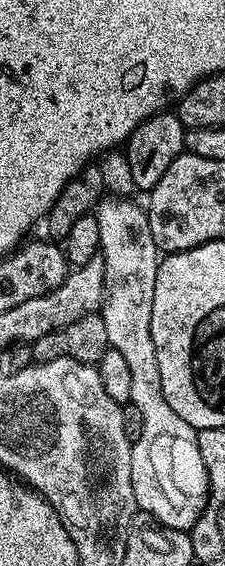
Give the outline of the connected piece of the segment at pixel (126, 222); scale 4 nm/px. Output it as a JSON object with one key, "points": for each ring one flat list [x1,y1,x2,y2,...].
{"points":[[105,197,97,204,95,214,97,216,97,225,99,227,99,241,101,242,101,250,99,258,103,261,103,281,105,282,105,292,101,298,101,309,99,314,103,317,103,326,107,328,107,341,110,348,121,354,127,361,127,366,131,372,131,397,129,402,133,403,139,413,143,413,143,435,132,442,132,459,131,459,131,483,132,493,136,499,138,508,143,512,147,512,161,526,180,531,192,530,194,524,197,523,199,516,208,503,209,497,209,474,206,471,205,462,202,454,199,453,197,431,187,425,187,421,183,421,183,417,179,417,179,413,175,413,175,409,171,409,171,405,167,405,167,397,163,397,163,385,159,381,159,357,155,353,155,341,151,337,151,301,155,301,155,277,157,276,157,264,159,262,159,248,157,243,151,237,151,225,149,224,149,213,144,206,141,207,129,197]]}

